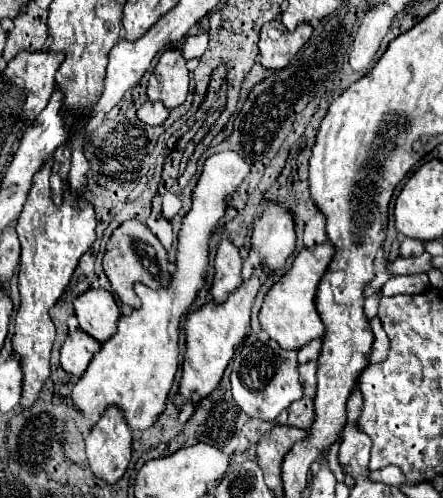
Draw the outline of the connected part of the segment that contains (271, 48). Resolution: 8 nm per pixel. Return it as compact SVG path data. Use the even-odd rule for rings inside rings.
M267 22L261 28L259 40L259 56L261 66L267 70L281 70L289 64L289 60L301 50L301 46L311 38L313 28L303 22L295 28L295 32L287 32L287 28L279 22Z

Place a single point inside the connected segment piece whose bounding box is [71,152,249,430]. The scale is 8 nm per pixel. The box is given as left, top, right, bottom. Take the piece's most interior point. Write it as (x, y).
(135, 368)

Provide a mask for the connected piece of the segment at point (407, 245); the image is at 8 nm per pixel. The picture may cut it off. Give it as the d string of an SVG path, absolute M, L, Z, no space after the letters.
M405 238L405 240L401 242L401 250L399 250L399 252L401 252L403 258L411 258L411 256L419 256L419 254L423 254L425 248L423 248L423 242Z

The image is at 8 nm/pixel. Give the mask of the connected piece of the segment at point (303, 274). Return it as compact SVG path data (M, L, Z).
M327 242L317 244L315 248L303 248L297 258L293 260L293 266L289 272L281 276L281 280L267 292L265 302L259 312L259 322L261 328L281 346L281 348L291 348L299 350L303 344L311 342L313 338L321 338L325 332L325 326L319 318L317 306L315 306L315 296L317 296L317 286L319 278L323 278L323 272L327 270L327 264L331 262L331 256L335 254L335 246Z

